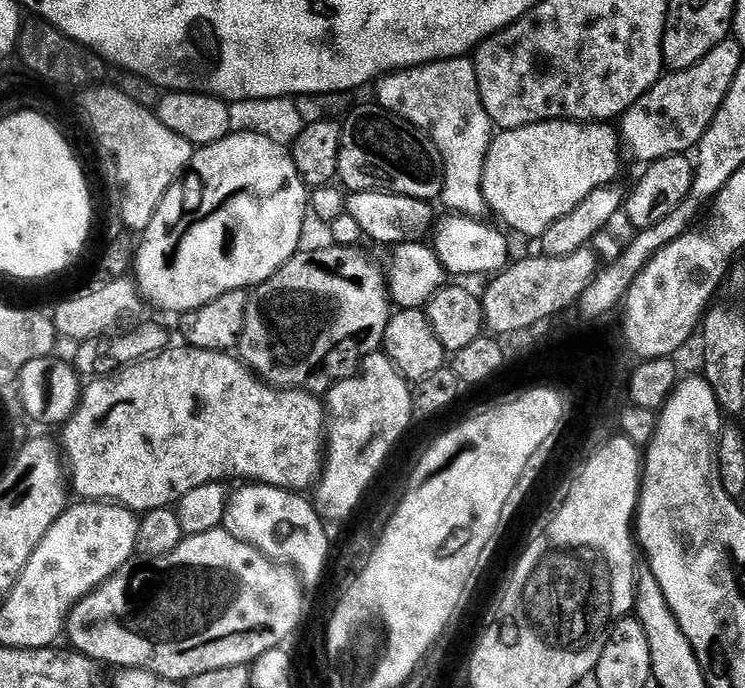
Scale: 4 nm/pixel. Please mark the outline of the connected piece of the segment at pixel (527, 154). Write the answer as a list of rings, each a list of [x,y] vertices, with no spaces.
[[[547,120],[527,124],[521,128],[505,128],[497,131],[488,148],[482,190],[491,215],[501,216],[510,227],[524,236],[539,238],[558,218],[570,214],[596,188],[607,188],[620,172],[622,136],[611,123],[581,122],[578,120]]]

